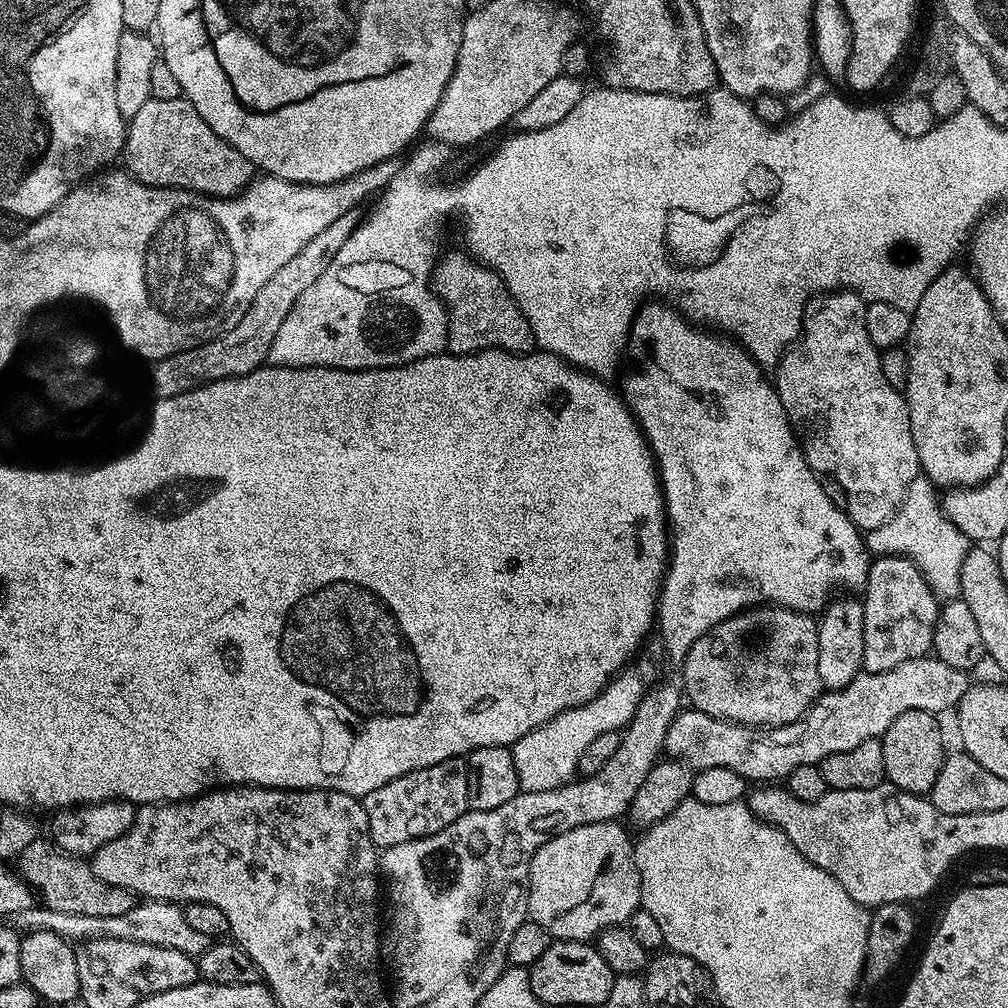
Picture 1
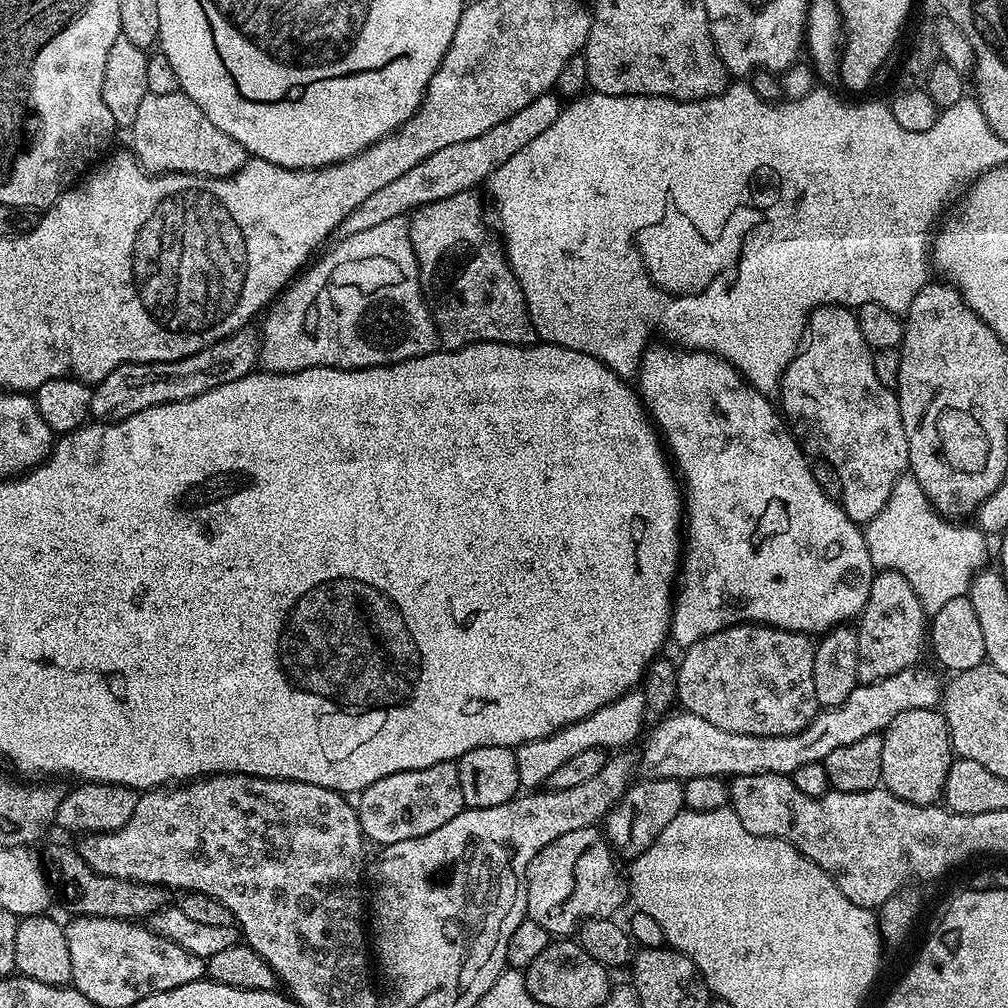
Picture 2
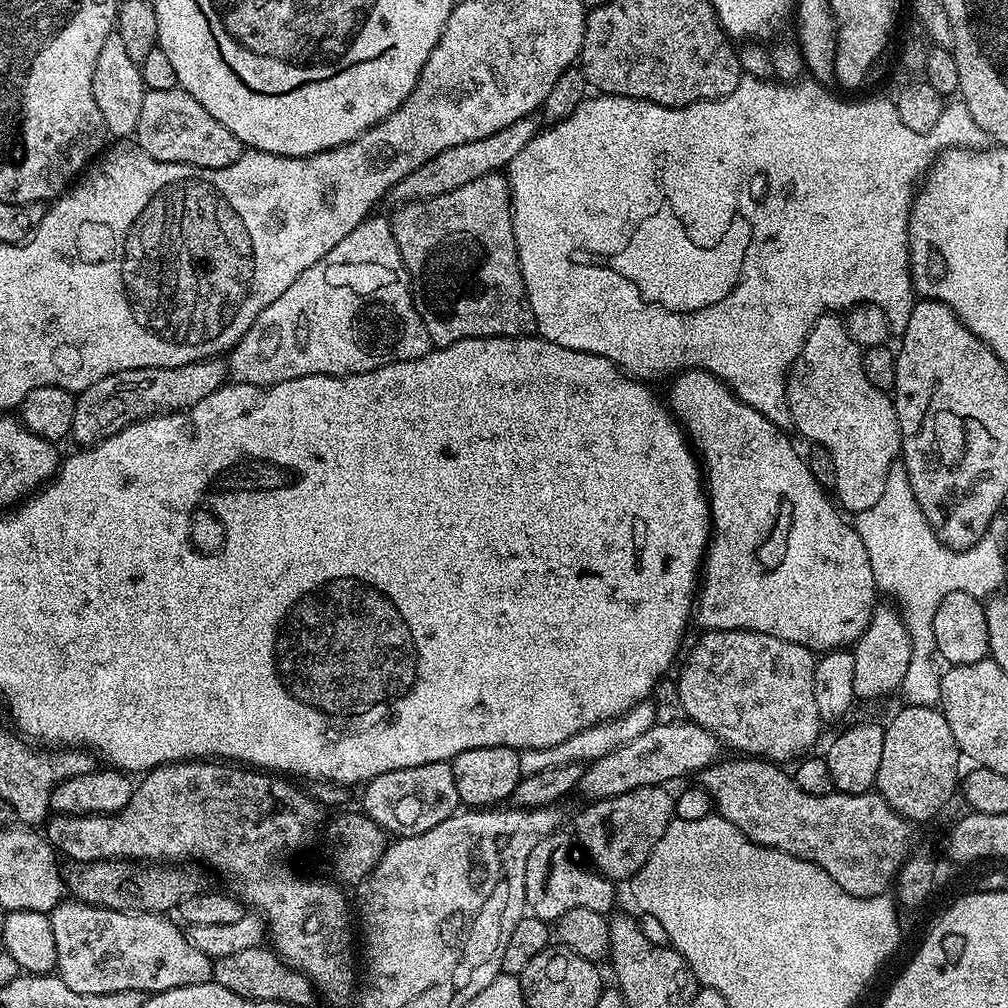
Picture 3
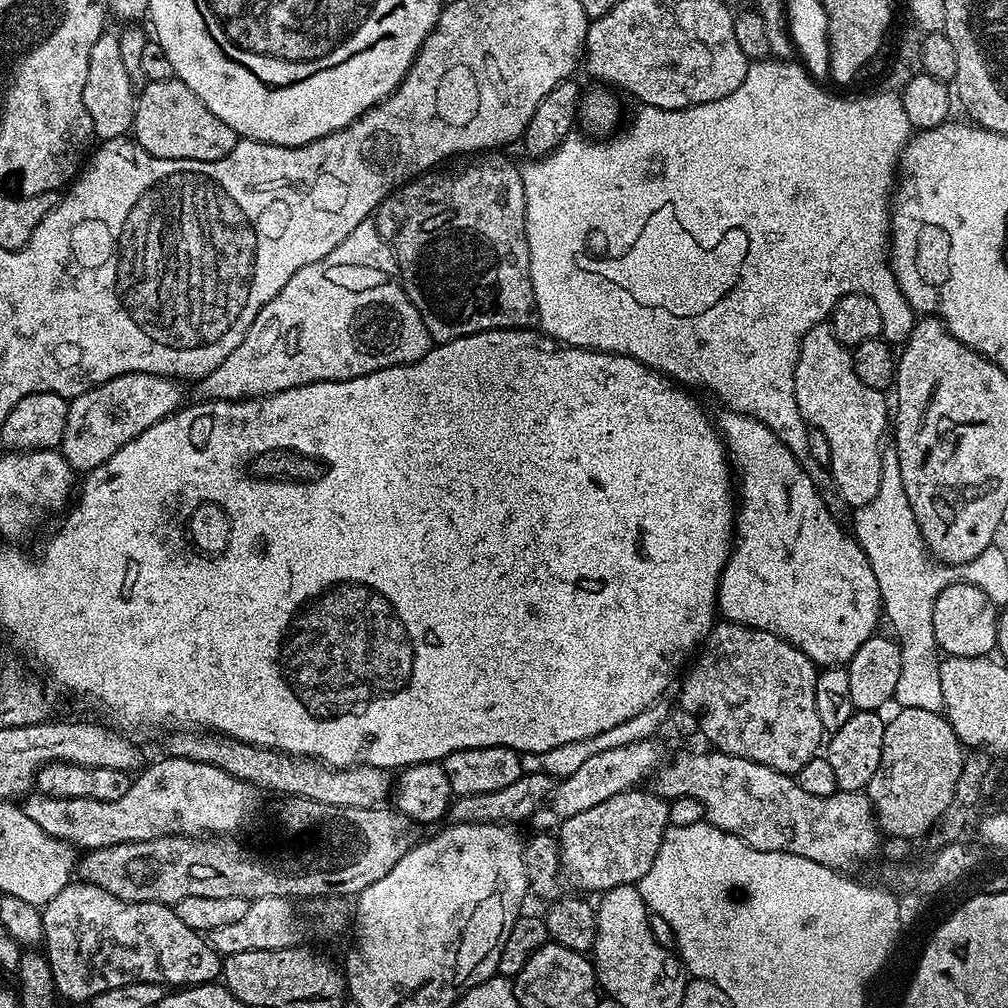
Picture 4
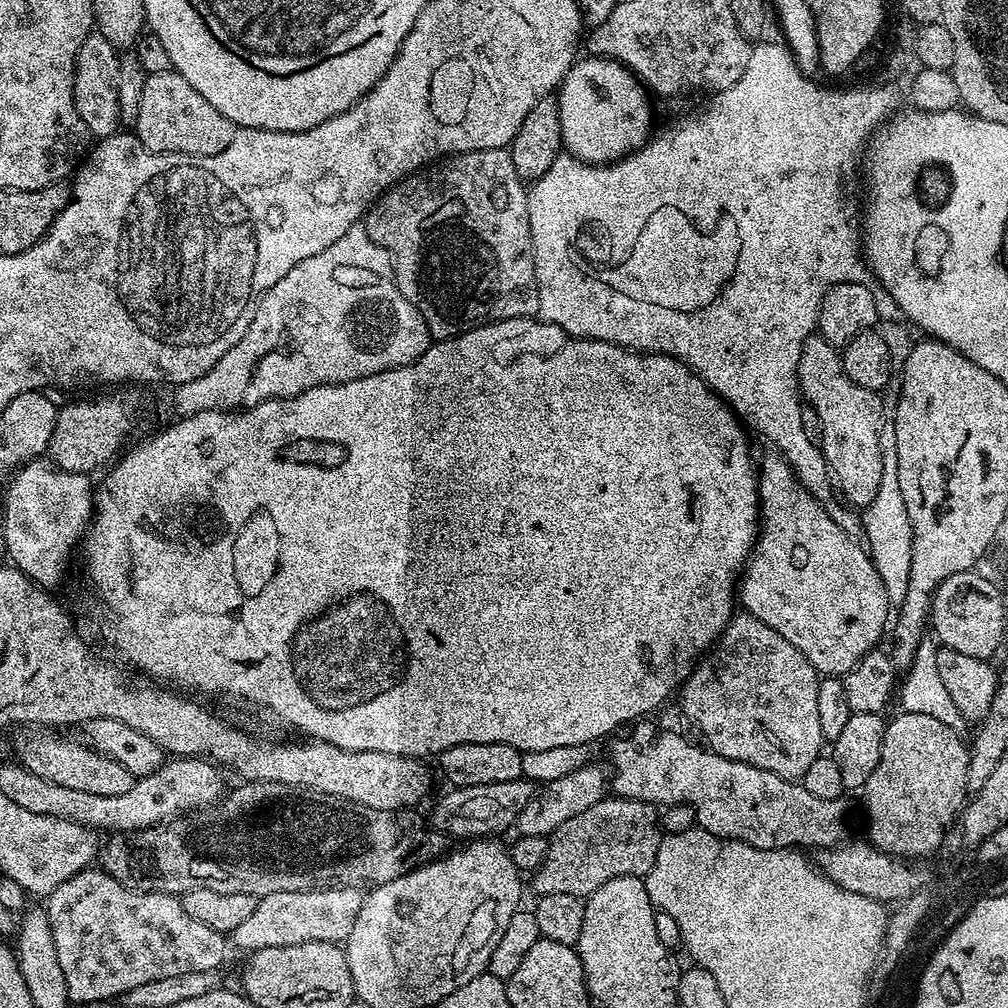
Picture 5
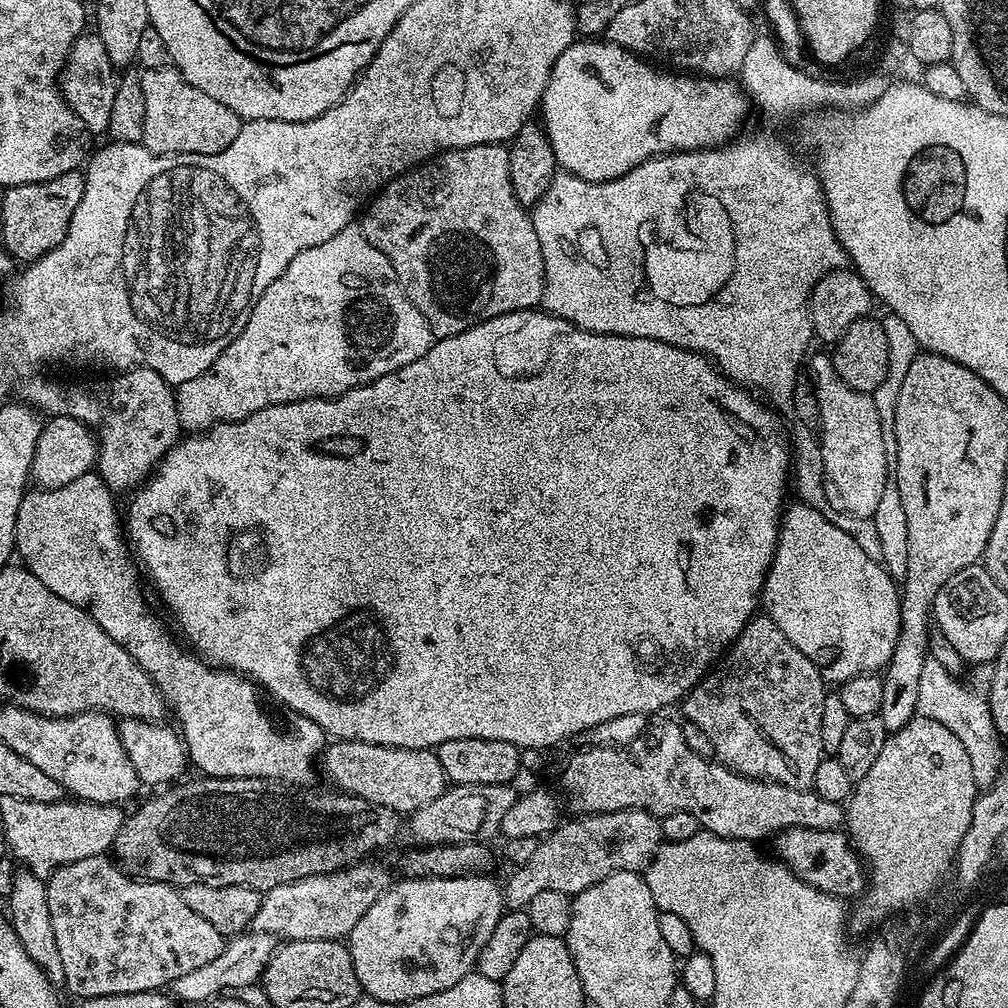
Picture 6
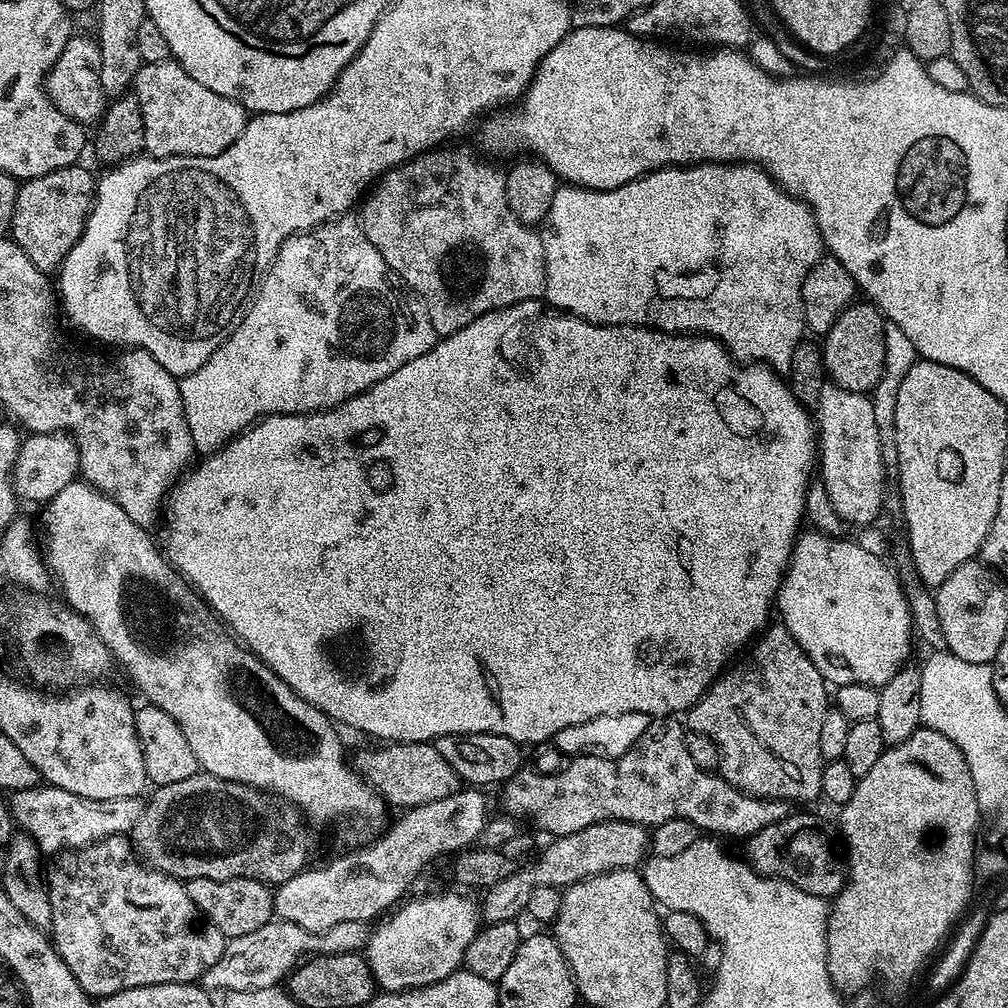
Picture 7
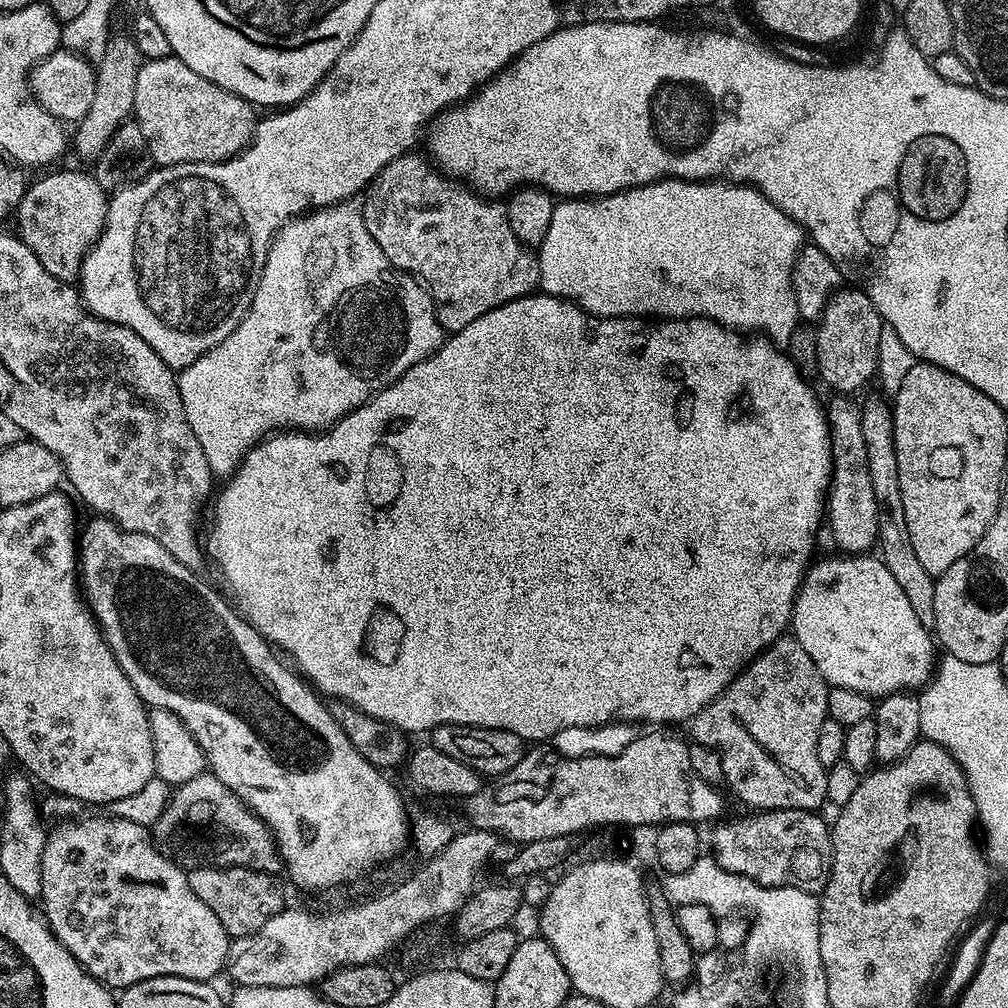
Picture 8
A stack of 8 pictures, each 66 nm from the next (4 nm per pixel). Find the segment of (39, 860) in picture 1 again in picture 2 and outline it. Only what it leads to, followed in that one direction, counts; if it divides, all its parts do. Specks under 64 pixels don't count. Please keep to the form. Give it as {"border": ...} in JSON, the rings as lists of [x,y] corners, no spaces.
{"border":[[[64,844],[50,845],[48,860],[46,856],[46,868],[58,892],[58,887],[60,887],[65,902],[70,907],[76,908],[72,910],[82,916],[97,916],[98,918],[114,918],[115,920],[136,922],[141,918],[151,917],[152,913],[160,911],[169,903],[169,893],[156,884],[139,884],[133,880],[110,878],[92,872],[82,863],[80,853],[75,847],[67,848]]]}

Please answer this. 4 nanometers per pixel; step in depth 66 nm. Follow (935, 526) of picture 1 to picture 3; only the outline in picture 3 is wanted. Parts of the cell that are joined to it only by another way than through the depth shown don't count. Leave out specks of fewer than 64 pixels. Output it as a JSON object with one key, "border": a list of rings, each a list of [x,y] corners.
{"border":[[[902,462],[890,466],[890,474],[886,474],[886,486],[878,502],[874,502],[870,510],[855,513],[854,527],[858,538],[862,538],[862,546],[866,546],[866,558],[870,558],[870,570],[874,570],[877,589],[881,593],[892,592],[891,599],[898,605],[910,634],[910,666],[906,666],[902,685],[905,701],[908,704],[935,705],[940,698],[942,661],[934,642],[934,614],[938,614],[938,606],[942,606],[942,598],[946,598],[946,594],[972,592],[975,596],[987,598],[999,593],[1004,584],[1004,552],[992,534],[983,536],[973,548],[951,548],[941,542],[930,522],[926,522],[926,514],[922,514],[918,498],[914,498],[914,486],[910,486],[910,474]]]}

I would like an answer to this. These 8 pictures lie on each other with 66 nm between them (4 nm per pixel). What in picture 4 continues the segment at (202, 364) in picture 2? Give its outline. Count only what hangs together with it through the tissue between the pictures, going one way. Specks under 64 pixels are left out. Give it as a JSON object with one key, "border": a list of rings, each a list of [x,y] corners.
{"border":[[[127,372],[110,382],[102,382],[86,390],[86,394],[71,397],[68,400],[68,425],[62,445],[68,465],[77,473],[86,474],[89,469],[97,468],[102,462],[106,462],[106,458],[122,450],[126,442],[145,432],[159,420],[171,416],[185,403],[180,384],[181,381],[176,378]]]}

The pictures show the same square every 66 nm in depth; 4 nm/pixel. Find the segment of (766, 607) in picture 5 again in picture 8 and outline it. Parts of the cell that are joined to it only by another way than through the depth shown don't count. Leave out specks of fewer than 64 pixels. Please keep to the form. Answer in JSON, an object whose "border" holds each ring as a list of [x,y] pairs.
{"border":[[[872,554],[835,555],[809,564],[792,607],[791,635],[814,658],[814,666],[831,687],[858,690],[858,694],[873,698],[923,689],[938,663],[933,633],[918,622],[918,614],[914,614],[902,586],[886,570],[883,559]]]}

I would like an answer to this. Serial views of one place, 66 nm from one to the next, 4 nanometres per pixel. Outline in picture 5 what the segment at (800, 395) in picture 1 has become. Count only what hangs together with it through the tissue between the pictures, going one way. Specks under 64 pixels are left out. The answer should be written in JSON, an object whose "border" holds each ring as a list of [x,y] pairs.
{"border":[[[819,334],[808,336],[802,346],[798,378],[801,397],[809,409],[816,408],[816,416],[820,419],[818,440],[826,462],[832,468],[839,495],[857,509],[867,508],[870,502],[874,502],[882,478],[882,450],[878,450],[881,397],[870,389],[855,385],[847,377],[841,353]]]}

